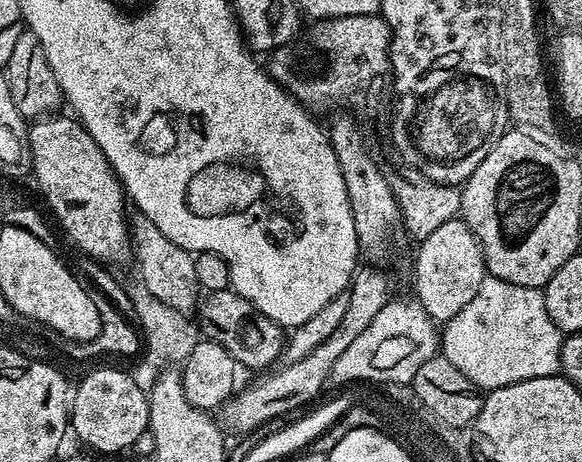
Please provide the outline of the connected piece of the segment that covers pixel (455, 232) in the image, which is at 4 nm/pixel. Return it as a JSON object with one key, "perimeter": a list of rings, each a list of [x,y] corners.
{"perimeter":[[[455,217],[440,225],[419,242],[414,265],[416,301],[438,323],[456,315],[479,291],[486,276],[486,264],[475,235],[461,218]]]}

